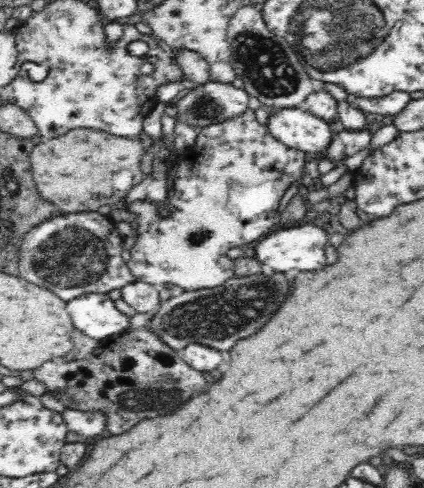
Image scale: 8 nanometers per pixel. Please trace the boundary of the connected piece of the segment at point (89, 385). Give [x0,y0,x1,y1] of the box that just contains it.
[32,328,208,434]

